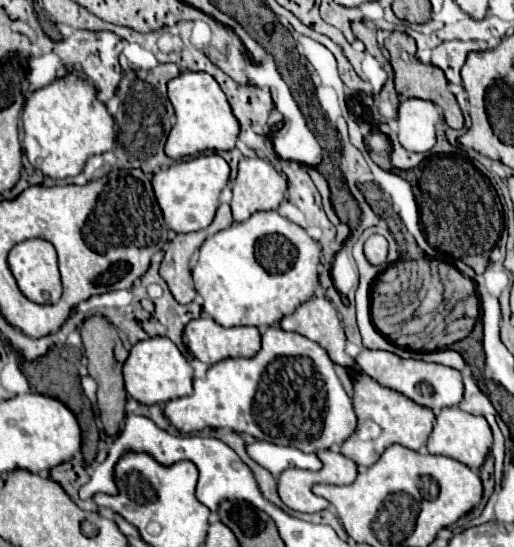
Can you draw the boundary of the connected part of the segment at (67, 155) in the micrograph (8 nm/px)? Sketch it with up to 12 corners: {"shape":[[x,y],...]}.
{"shape":[[75,74],[23,108],[23,150],[53,180],[113,150],[113,118]]}

